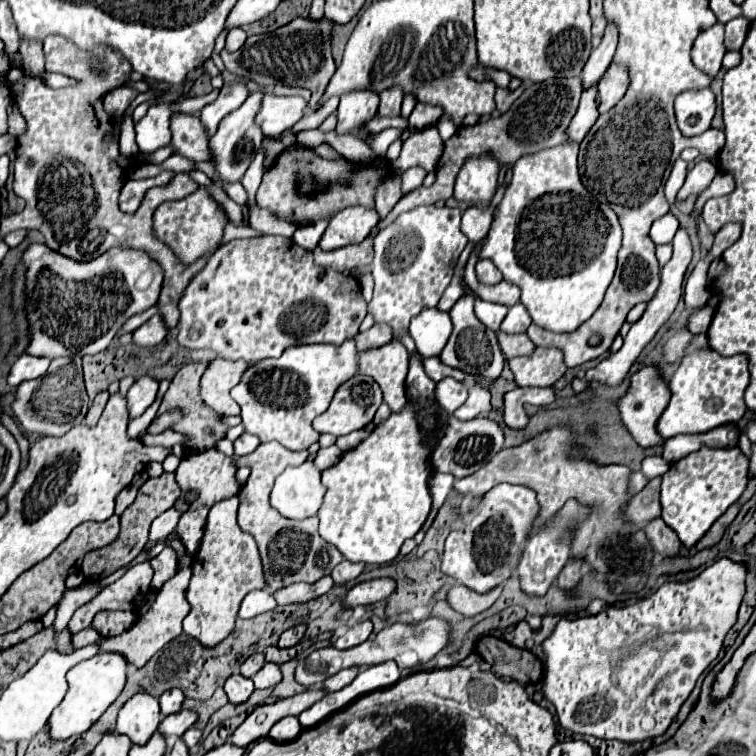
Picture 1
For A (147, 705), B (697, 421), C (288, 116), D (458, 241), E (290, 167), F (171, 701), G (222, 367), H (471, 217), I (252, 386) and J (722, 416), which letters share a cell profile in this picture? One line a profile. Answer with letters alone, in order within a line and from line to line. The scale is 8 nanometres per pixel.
A
B J
C
D
E
F
G
H
I

